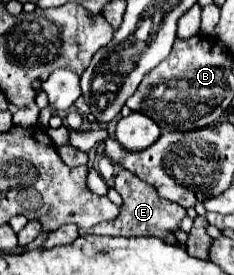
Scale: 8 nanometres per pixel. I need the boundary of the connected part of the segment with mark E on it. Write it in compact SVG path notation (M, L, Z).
M121 169L117 177L113 177L115 183L113 187L117 193L123 197L121 213L115 221L109 223L97 223L91 229L79 229L81 235L125 235L125 237L135 237L135 235L149 235L149 237L159 237L163 241L169 241L169 245L179 245L175 239L175 229L179 229L181 219L187 215L187 211L171 201L165 201L157 195L153 185L141 181L135 173L129 173L127 169Z

